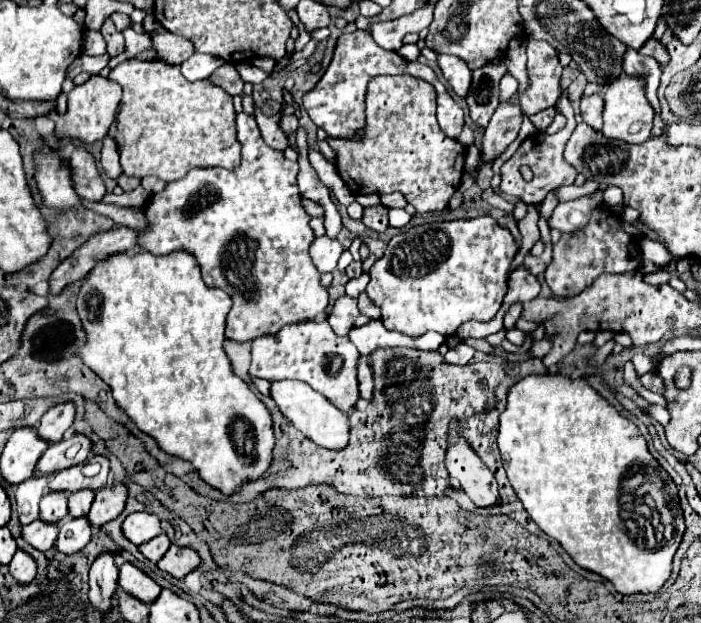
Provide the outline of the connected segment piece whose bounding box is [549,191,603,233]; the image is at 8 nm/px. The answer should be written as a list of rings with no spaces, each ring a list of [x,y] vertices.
[[[595,191],[593,195],[575,199],[575,201],[567,201],[567,203],[559,203],[553,211],[553,215],[549,217],[549,227],[551,229],[559,229],[563,231],[579,231],[581,227],[587,225],[593,207],[601,205],[603,201],[603,193]]]

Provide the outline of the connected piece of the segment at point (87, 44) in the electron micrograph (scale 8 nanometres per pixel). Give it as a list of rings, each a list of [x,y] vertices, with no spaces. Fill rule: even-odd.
[[[85,31],[83,51],[87,55],[105,55],[105,39],[101,31]]]

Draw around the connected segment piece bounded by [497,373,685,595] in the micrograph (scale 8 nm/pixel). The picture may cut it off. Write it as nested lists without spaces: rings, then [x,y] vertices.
[[[561,373],[531,375],[513,385],[509,391],[507,409],[501,413],[497,443],[511,487],[525,505],[527,513],[543,533],[559,541],[559,545],[579,567],[611,581],[615,591],[621,595],[657,593],[665,585],[671,577],[673,555],[681,545],[685,527],[679,523],[669,545],[663,545],[657,551],[647,551],[627,537],[619,507],[621,481],[633,465],[649,465],[657,469],[657,463],[649,453],[647,441],[639,433],[637,425],[619,415],[615,407],[611,407],[593,387],[587,385],[585,379],[569,379]]]

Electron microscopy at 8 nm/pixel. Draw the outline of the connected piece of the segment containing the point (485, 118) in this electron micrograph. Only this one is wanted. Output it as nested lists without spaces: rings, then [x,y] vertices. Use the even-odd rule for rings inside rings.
[[[487,63],[473,71],[473,85],[467,95],[467,105],[471,119],[483,129],[489,125],[489,119],[499,105],[499,81],[505,73],[507,67],[503,63]]]

